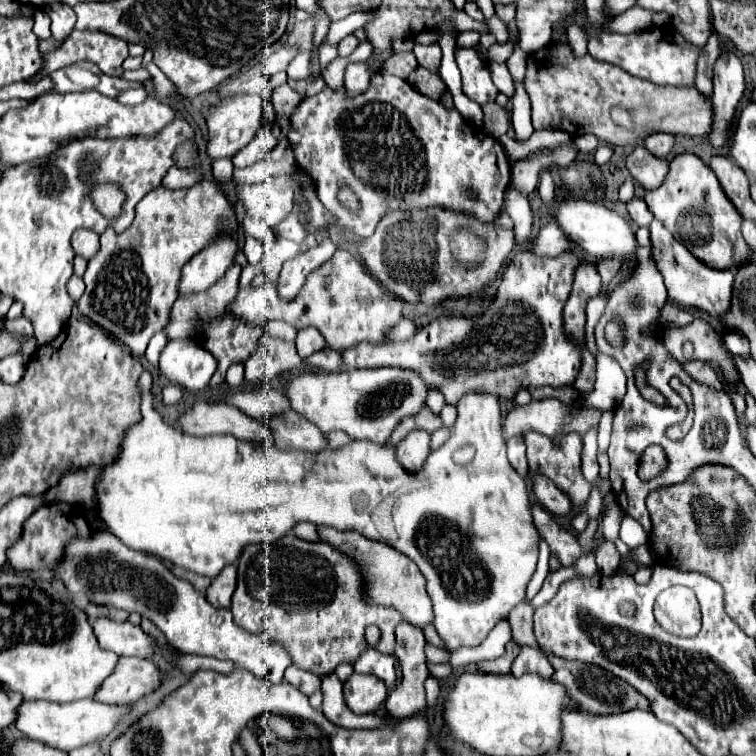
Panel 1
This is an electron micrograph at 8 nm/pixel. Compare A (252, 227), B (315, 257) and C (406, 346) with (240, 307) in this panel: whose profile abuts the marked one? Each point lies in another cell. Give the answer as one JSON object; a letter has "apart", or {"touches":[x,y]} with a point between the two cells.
{"A":"apart","B":{"touches":[304,282]},"C":{"touches":[365,341]}}

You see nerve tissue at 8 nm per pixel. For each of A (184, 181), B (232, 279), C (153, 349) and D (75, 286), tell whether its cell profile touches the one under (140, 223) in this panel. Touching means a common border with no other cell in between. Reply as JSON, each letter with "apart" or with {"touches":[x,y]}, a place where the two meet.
{"A":{"touches":[181,187]},"B":{"touches":[170,313]},"C":{"touches":[150,339]},"D":{"touches":[84,290]}}

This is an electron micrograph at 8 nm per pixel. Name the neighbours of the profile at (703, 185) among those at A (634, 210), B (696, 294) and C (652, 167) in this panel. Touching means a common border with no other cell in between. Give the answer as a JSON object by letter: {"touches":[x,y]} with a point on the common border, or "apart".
{"A":{"touches":[648,207]},"B":{"touches":[688,249]},"C":{"touches":[663,179]}}

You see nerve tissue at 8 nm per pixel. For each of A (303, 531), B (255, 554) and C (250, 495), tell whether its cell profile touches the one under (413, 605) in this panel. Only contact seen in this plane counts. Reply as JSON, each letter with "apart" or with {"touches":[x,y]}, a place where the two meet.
{"A":{"touches":[318,534]},"B":{"touches":[365,578]},"C":{"touches":[398,551]}}

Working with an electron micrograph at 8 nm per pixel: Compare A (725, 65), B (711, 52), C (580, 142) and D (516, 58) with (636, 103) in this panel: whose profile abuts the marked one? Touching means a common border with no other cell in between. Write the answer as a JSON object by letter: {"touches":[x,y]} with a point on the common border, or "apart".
{"A":{"touches":[713,115]},"B":{"touches":[701,91]},"C":{"touches":[590,133]},"D":{"touches":[526,67]}}

